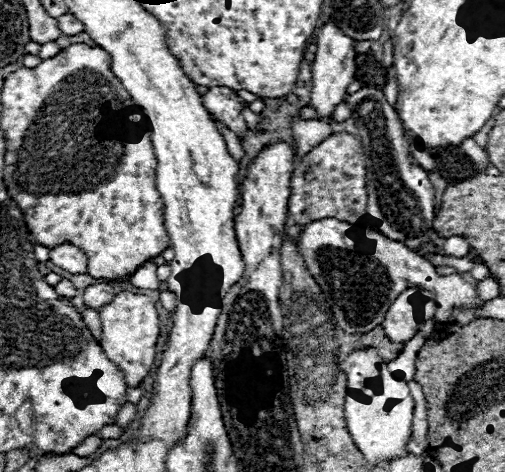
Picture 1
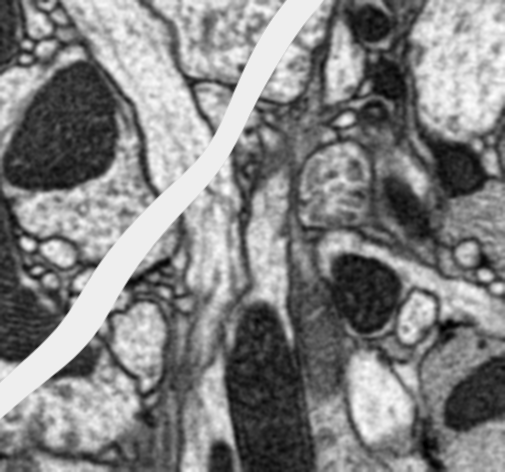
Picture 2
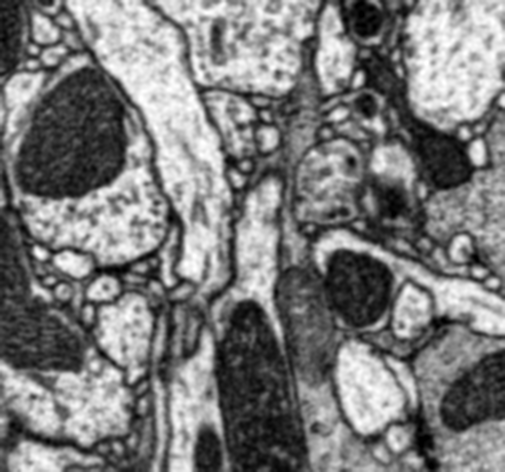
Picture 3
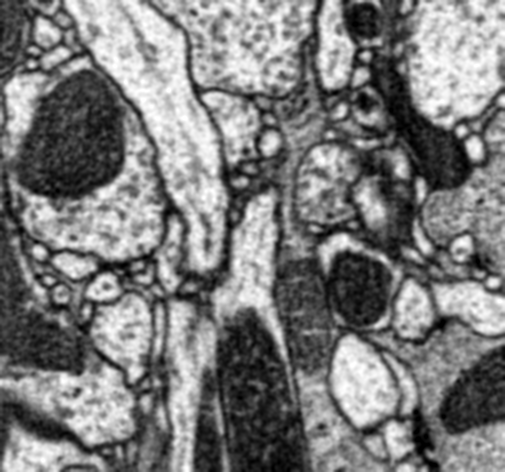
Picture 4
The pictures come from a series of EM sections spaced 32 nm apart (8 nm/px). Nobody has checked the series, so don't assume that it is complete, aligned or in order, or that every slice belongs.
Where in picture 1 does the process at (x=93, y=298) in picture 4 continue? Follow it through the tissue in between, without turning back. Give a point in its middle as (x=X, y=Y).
(x=97, y=296)

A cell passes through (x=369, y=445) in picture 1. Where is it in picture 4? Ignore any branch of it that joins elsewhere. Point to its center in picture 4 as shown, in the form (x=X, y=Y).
(x=364, y=388)

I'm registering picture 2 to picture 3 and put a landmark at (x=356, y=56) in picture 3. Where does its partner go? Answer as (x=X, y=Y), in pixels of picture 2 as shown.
(x=365, y=63)

